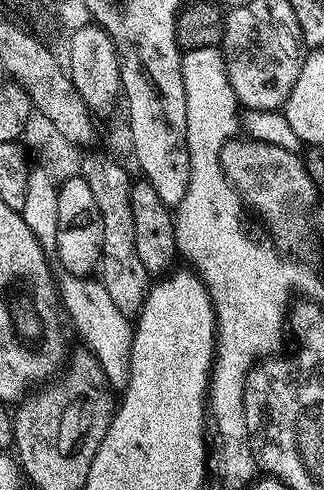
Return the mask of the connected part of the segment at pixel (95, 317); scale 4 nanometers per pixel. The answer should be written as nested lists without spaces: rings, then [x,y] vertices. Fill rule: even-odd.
[[[65,275],[63,277],[59,281],[60,297],[69,312],[76,336],[85,340],[84,348],[101,364],[110,386],[117,391],[124,390],[129,381],[134,322],[126,313],[119,311],[119,307],[115,307],[111,295],[107,295],[107,287],[103,287],[103,283],[96,276]]]

